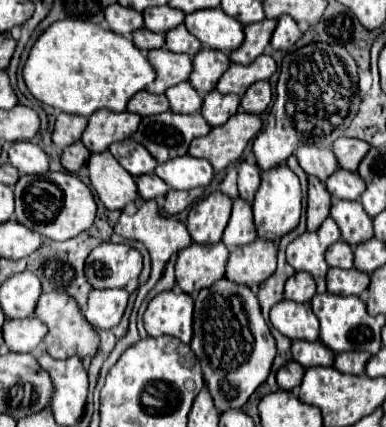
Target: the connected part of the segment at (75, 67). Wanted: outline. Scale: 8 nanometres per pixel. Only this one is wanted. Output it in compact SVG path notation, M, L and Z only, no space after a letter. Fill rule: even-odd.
M86 20L50 24L30 48L22 76L34 98L60 112L80 116L90 116L100 108L124 112L126 102L156 78L144 52L130 38Z

